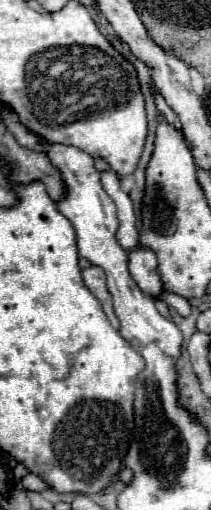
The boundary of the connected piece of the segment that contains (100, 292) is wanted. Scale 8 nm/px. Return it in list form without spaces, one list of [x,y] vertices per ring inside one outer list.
[[[89,266],[83,270],[83,280],[85,280],[85,286],[93,292],[93,296],[101,302],[103,312],[109,318],[111,326],[119,328],[119,320],[113,312],[113,300],[111,300],[111,294],[107,292],[107,286],[105,286],[105,272],[99,266]]]

